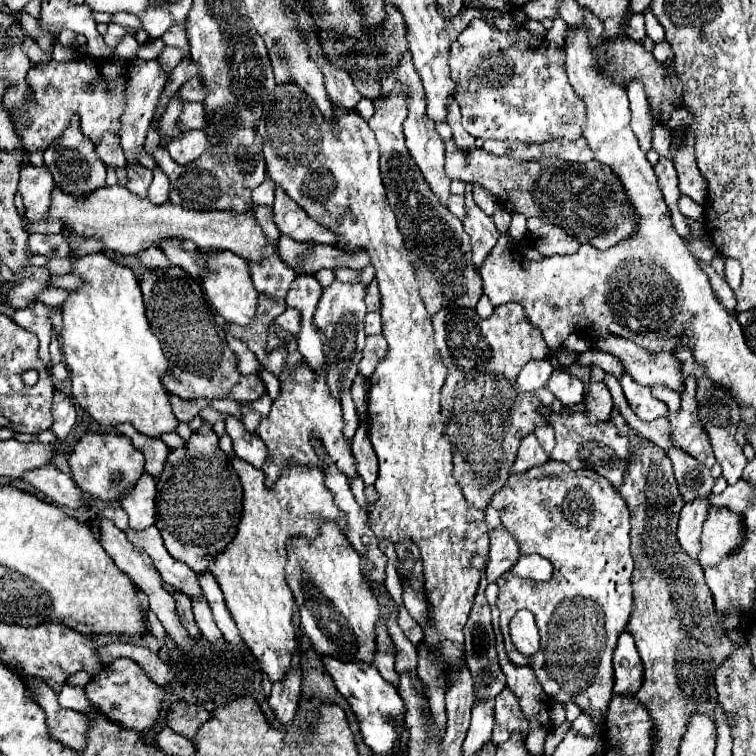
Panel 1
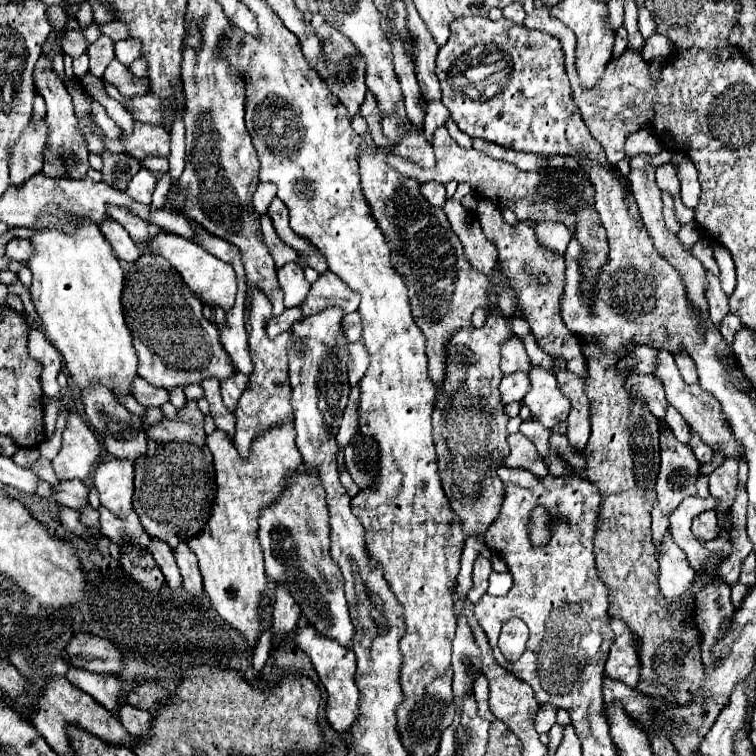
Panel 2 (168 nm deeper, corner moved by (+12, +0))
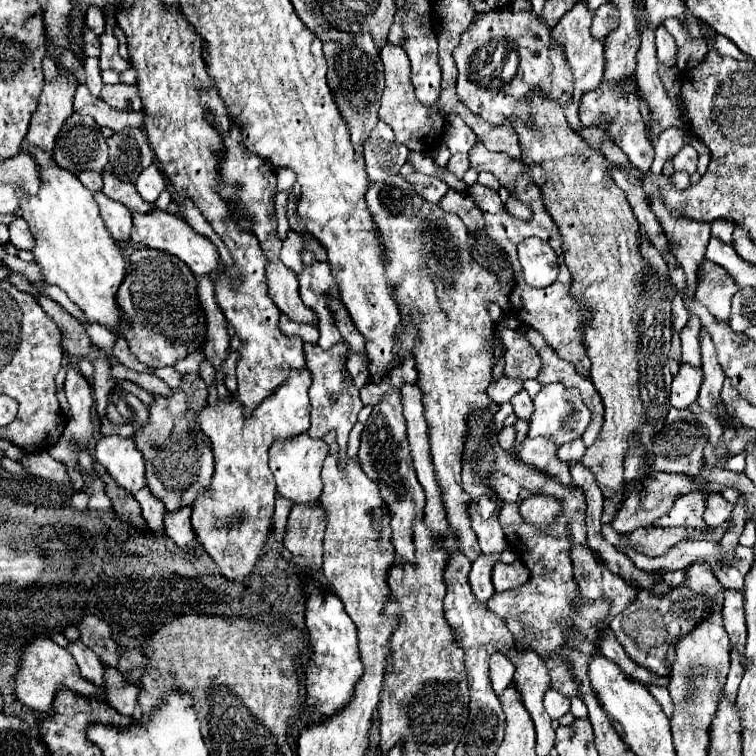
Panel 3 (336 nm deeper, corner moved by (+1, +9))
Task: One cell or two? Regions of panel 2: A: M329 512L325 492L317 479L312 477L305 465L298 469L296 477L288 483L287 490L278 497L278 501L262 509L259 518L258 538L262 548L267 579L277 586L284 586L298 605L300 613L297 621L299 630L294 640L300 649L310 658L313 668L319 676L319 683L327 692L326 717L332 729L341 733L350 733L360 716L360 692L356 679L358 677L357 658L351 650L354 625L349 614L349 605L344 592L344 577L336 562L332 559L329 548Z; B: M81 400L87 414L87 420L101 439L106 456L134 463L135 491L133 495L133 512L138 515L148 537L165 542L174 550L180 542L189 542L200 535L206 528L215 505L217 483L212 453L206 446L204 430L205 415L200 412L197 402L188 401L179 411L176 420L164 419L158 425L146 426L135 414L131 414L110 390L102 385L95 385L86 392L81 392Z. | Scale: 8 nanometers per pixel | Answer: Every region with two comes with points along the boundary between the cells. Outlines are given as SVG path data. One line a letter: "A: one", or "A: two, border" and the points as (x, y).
A: two, border (299, 627), (309, 625), (318, 634), (331, 638), (345, 648), (350, 649)
B: two, border (146, 426), (146, 450), (134, 462)

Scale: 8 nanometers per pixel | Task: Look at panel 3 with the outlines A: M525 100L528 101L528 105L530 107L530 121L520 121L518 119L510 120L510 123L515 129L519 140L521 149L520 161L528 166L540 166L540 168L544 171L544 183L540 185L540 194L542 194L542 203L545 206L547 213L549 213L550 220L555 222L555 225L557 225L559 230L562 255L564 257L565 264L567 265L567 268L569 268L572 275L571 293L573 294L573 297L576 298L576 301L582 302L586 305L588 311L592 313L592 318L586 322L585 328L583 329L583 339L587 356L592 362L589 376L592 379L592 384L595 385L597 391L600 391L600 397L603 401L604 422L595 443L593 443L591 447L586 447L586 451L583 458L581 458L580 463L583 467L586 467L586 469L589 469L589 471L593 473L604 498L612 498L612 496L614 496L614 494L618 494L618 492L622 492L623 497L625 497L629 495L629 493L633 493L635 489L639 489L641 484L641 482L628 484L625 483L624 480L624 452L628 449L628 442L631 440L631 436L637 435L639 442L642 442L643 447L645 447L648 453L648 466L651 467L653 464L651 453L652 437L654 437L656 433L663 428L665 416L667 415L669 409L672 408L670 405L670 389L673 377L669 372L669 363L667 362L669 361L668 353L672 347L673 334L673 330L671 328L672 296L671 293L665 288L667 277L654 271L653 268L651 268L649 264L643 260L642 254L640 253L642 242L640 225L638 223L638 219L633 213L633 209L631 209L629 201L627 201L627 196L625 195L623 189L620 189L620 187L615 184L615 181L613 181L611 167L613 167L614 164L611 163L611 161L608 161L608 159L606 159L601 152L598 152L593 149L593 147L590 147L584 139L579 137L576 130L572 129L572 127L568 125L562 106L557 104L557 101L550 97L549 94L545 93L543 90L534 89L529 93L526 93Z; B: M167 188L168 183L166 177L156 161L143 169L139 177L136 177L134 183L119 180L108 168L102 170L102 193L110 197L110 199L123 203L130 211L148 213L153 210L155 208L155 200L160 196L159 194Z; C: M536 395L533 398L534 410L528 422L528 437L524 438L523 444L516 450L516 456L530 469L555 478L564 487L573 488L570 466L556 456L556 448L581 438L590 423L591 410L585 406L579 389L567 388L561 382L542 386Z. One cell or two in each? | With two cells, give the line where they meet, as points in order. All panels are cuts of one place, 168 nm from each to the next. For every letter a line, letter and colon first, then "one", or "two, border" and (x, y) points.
A: one
B: two, border (134, 183), (138, 194), (153, 204)
C: two, border (528, 437), (545, 436), (556, 447)

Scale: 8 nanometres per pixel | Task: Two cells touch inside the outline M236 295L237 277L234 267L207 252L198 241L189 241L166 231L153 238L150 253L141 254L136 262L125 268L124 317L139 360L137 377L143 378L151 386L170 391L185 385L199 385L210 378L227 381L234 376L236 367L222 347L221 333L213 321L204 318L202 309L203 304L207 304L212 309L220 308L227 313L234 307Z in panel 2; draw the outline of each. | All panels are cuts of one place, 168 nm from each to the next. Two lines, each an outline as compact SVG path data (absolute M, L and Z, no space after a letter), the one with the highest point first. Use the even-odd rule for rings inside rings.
M162 231L157 238L153 238L150 252L172 263L184 283L203 304L207 304L212 309L220 308L224 313L234 307L237 295L237 277L234 267L207 252L198 241L189 241L186 238L177 237L176 234Z
M150 252L141 254L136 262L126 266L123 306L124 317L133 336L134 349L139 360L137 377L143 378L149 385L170 391L185 385L199 385L210 378L227 381L236 374L233 360L228 357L228 352L220 342L221 333L215 328L213 321L204 318L203 302L192 293L180 273L166 258Z

